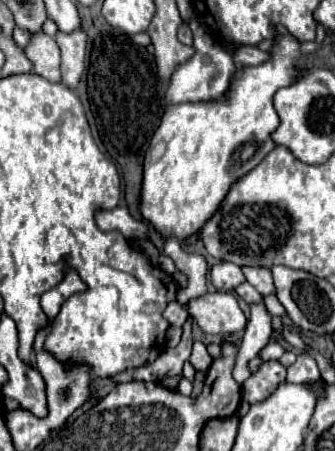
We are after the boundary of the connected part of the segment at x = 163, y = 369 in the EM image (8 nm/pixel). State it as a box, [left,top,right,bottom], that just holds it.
[115,320,191,382]

